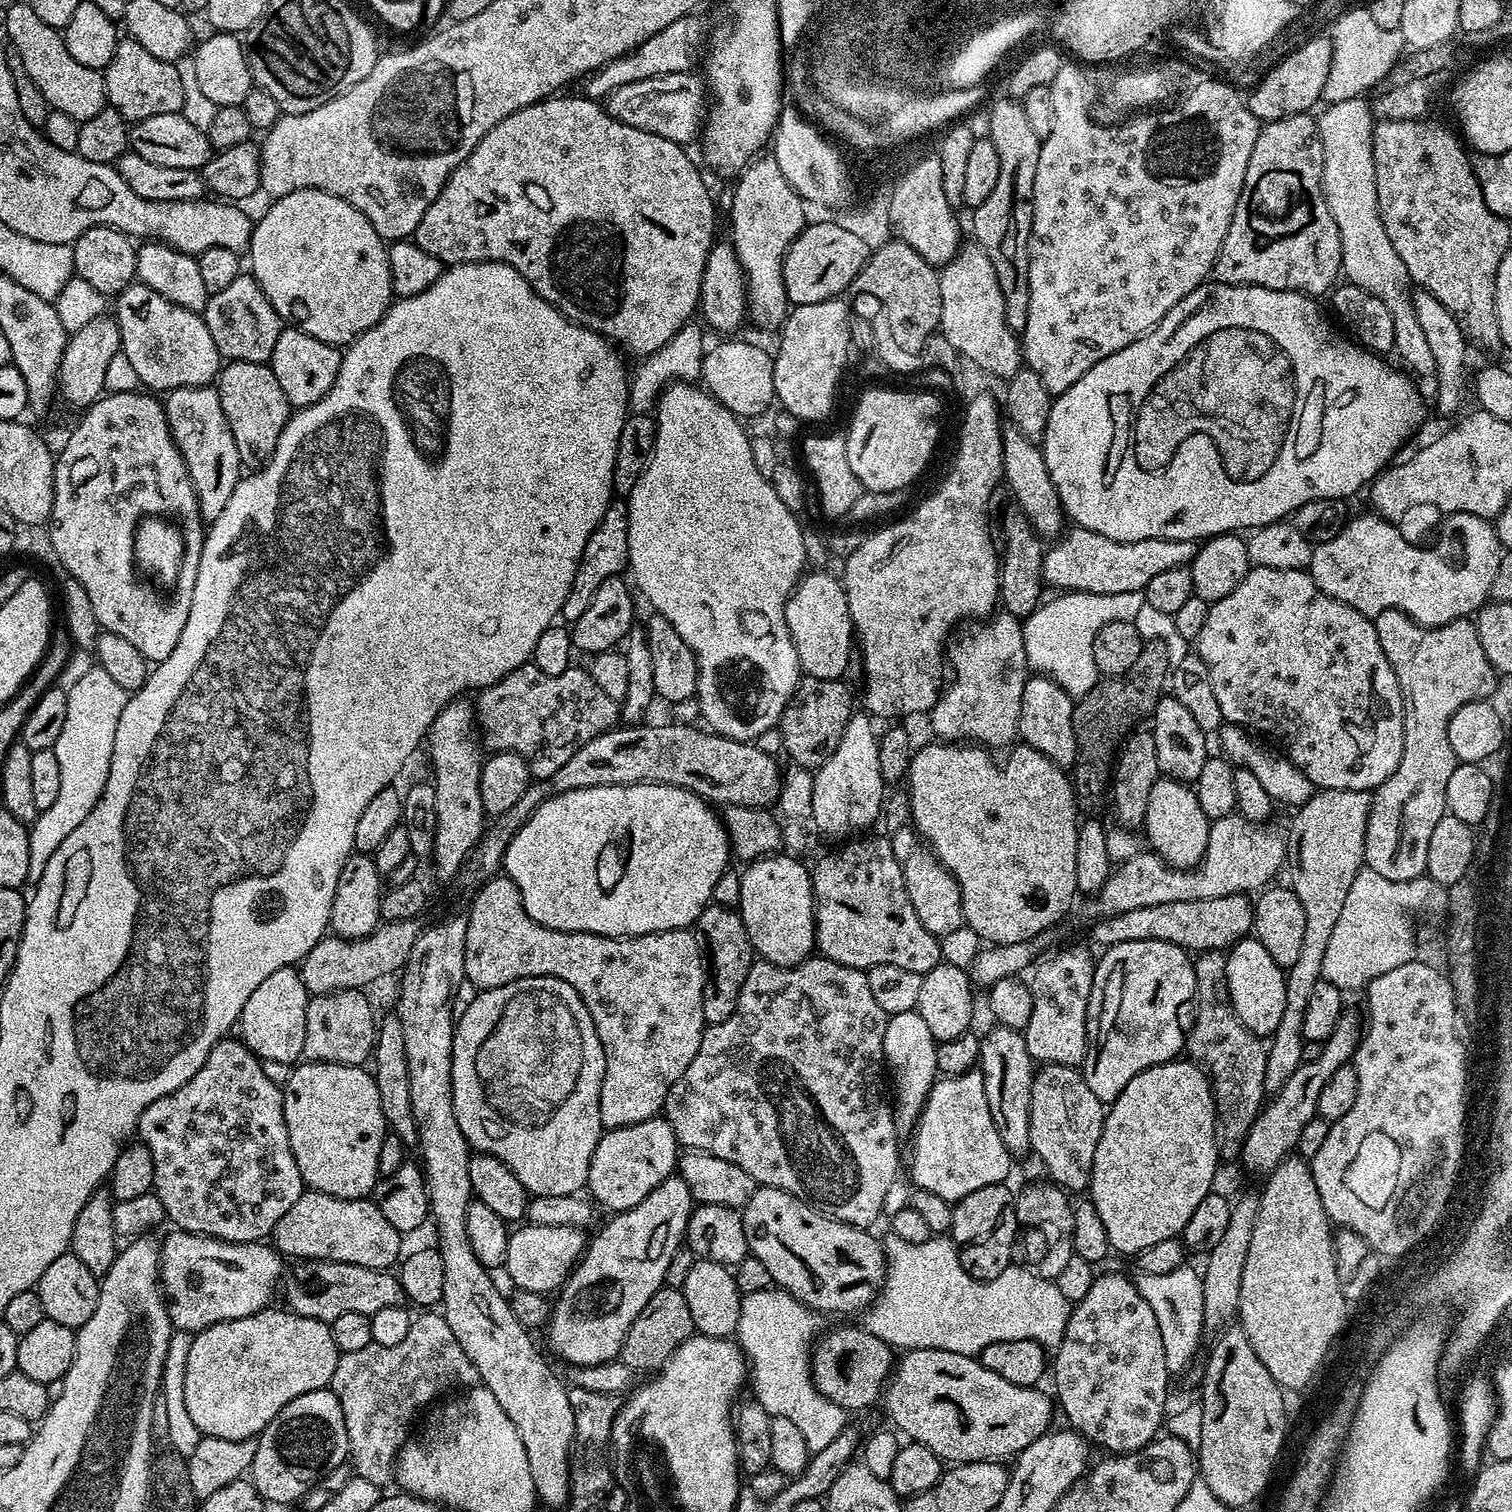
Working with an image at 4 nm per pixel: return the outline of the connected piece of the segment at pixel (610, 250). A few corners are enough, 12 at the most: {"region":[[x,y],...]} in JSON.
{"region":[[557,94],[414,239],[514,266],[629,357],[697,315],[716,204],[685,145]]}

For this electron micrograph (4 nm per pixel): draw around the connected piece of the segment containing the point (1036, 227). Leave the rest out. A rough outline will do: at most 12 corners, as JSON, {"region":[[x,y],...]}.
{"region":[[1050,85],[1022,360],[1053,394],[1212,276],[1261,121]]}

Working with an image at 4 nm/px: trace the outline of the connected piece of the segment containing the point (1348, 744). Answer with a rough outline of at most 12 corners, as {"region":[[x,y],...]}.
{"region":[[1249,567],[1194,642],[1225,721],[1317,789],[1402,762],[1375,623]]}

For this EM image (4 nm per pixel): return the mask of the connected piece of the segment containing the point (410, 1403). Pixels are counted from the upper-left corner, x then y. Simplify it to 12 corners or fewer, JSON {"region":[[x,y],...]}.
{"region":[[436,1310],[343,1353],[350,1467],[393,1483],[427,1404],[480,1379]]}

